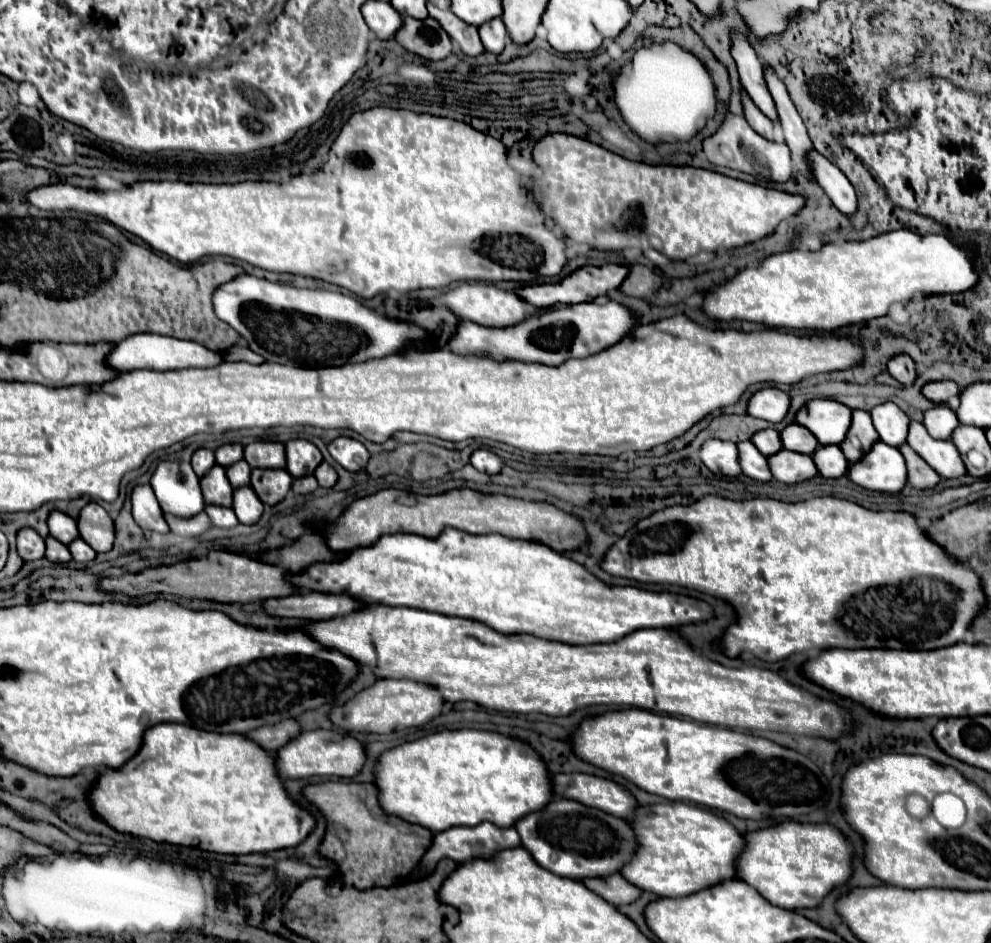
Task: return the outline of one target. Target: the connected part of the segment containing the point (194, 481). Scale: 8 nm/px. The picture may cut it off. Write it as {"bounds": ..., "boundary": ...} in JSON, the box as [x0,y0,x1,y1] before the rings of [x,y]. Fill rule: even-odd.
{"bounds":[150,461,204,517],"boundary":[[[160,461],[150,485],[164,513],[192,517],[194,513],[204,511],[200,479],[192,471],[190,463]]]}

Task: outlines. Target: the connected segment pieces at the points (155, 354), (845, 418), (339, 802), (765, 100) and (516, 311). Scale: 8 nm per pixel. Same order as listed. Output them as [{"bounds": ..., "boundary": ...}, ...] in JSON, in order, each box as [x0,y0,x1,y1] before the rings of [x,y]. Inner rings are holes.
[{"bounds":[104,333,218,373],"boundary":[[[142,333],[142,335],[132,335],[124,339],[122,343],[114,345],[114,349],[106,355],[104,365],[114,369],[116,373],[126,373],[132,369],[154,369],[154,371],[174,371],[174,369],[188,369],[188,367],[204,369],[204,367],[216,367],[218,357],[214,355],[214,351],[202,345],[194,345],[192,341],[180,341],[180,339],[172,339],[164,335]]]},{"bounds":[796,399,852,445],"boundary":[[[812,399],[796,413],[796,423],[814,433],[820,445],[840,445],[850,427],[852,409],[834,399]]]},{"bounds":[304,781,434,889],"boundary":[[[322,781],[308,785],[304,795],[318,805],[328,819],[330,833],[326,835],[320,853],[334,859],[344,881],[358,889],[388,887],[396,885],[400,879],[408,879],[434,841],[430,829],[388,815],[378,801],[378,787],[374,783]]]},{"bounds":[732,33,778,123],"boundary":[[[734,33],[732,37],[732,57],[738,65],[738,73],[740,73],[740,81],[742,87],[746,89],[748,97],[754,101],[754,105],[774,123],[778,123],[778,113],[776,113],[776,105],[770,99],[770,93],[766,89],[766,81],[764,81],[764,67],[760,63],[760,59],[756,57],[754,49],[750,47],[750,43],[740,35]]]},{"bounds":[438,283,528,327],"boundary":[[[462,283],[456,289],[440,295],[438,301],[442,307],[450,309],[460,319],[470,319],[470,321],[476,321],[476,323],[486,325],[486,327],[514,325],[528,315],[526,303],[518,295],[514,295],[514,291],[502,291],[502,289],[498,289],[494,285],[486,285],[486,283],[476,283],[476,285]]]}]

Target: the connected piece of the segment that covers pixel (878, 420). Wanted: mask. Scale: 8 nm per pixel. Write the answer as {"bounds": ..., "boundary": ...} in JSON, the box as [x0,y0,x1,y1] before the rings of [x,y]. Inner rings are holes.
{"bounds":[870,403,908,447],"boundary":[[[882,403],[870,411],[874,427],[880,439],[892,447],[900,447],[906,443],[908,435],[908,415],[894,403]]]}

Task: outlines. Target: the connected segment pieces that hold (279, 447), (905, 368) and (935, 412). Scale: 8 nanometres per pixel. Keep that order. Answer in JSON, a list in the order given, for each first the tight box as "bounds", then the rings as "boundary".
[{"bounds":[244,441,286,469],"boundary":[[[258,441],[244,447],[244,459],[250,467],[260,469],[284,469],[286,455],[284,445],[278,441]]]},{"bounds":[888,353,916,385],"boundary":[[[898,353],[888,361],[888,371],[894,379],[898,379],[904,385],[910,385],[916,381],[916,363],[910,355]]]},{"bounds":[924,405,960,439],"boundary":[[[934,405],[924,411],[924,427],[934,439],[950,439],[952,431],[960,425],[956,413],[948,405]]]}]

